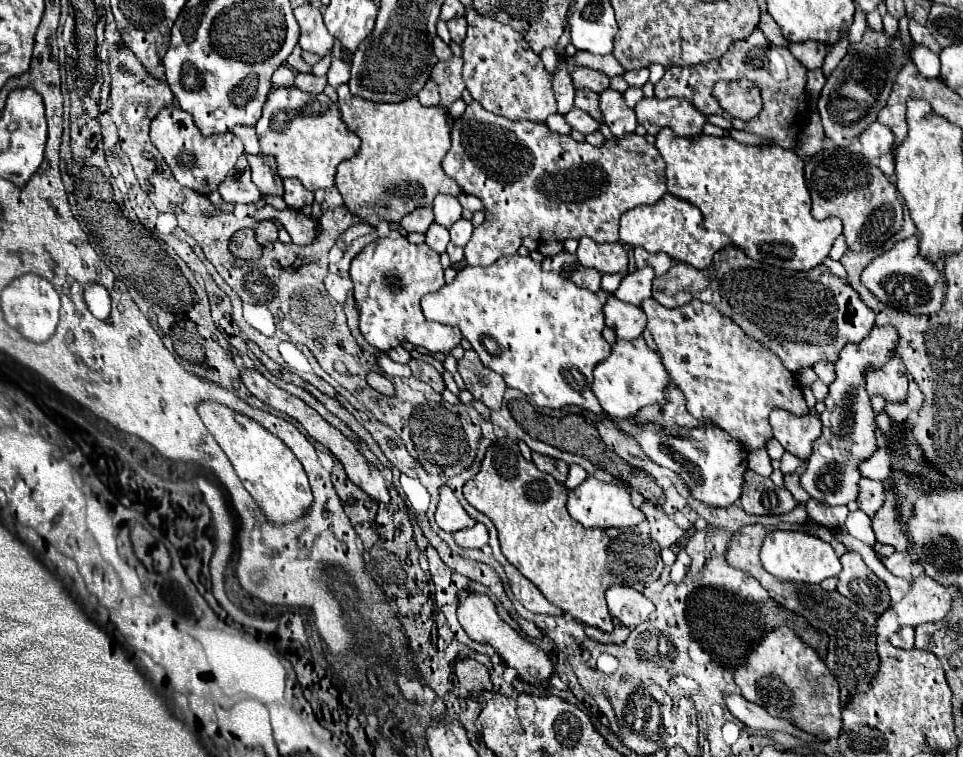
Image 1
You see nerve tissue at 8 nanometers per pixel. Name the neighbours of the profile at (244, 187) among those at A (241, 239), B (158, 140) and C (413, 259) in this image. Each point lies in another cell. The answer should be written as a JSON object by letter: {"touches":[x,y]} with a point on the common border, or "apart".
{"A":"apart","B":{"touches":[229,171]},"C":"apart"}

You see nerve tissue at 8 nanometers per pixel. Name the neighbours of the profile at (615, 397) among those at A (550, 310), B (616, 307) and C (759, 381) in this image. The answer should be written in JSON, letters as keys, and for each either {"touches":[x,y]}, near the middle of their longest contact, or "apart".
{"A":{"touches":[592,381]},"B":{"touches":[628,339]},"C":{"touches":[664,366]}}

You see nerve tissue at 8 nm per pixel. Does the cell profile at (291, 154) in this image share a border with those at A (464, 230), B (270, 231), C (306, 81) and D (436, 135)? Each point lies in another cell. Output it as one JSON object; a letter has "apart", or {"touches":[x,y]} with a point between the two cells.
{"A":"apart","B":"apart","C":{"touches":[306,91]},"D":{"touches":[349,131]}}

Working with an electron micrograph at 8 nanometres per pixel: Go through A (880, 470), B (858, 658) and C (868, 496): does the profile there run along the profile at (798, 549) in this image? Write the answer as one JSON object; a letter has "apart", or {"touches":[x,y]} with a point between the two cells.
{"A":"apart","B":{"touches":[782,579]},"C":"apart"}

